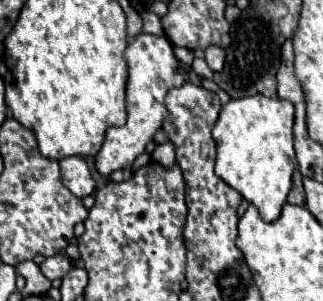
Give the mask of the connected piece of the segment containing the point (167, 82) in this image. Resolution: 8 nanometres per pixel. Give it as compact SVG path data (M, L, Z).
M140 33L132 41L132 45L124 51L124 61L128 65L128 83L126 83L126 109L128 109L128 121L122 127L112 127L106 131L106 139L96 153L96 169L100 175L108 177L110 173L118 169L130 169L134 159L144 153L146 145L152 141L152 135L162 127L168 111L164 107L164 95L172 87L180 87L186 83L186 75L176 73L176 57L172 51L172 45L166 37L154 37Z

